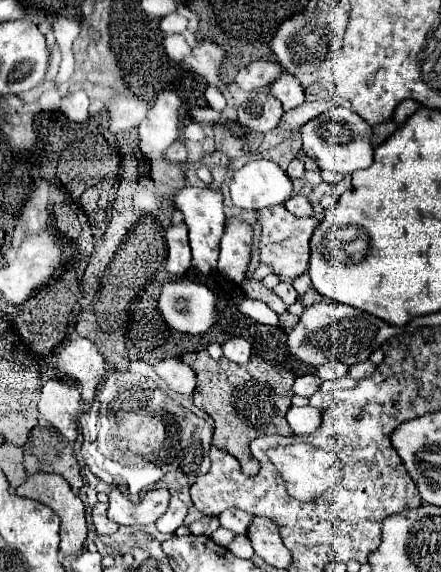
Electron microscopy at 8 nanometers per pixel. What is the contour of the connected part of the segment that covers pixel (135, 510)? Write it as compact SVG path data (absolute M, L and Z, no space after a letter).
M114 488L109 494L108 518L124 526L152 524L166 512L168 500L170 500L170 492L166 488L150 490L146 498L138 504L130 502L119 488Z

